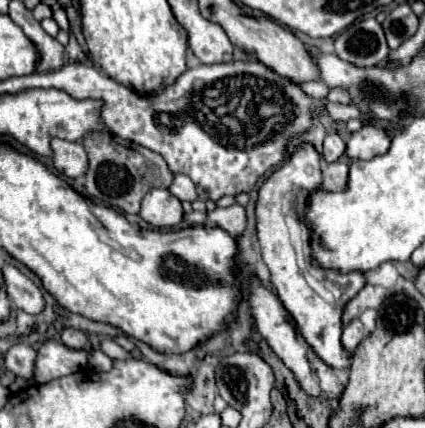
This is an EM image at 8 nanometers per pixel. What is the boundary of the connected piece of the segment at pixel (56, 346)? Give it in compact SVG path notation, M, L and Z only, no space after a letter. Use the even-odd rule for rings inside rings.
M46 340L40 346L36 358L36 368L34 368L36 384L46 384L50 380L86 368L90 354L92 350L72 350L58 340Z

